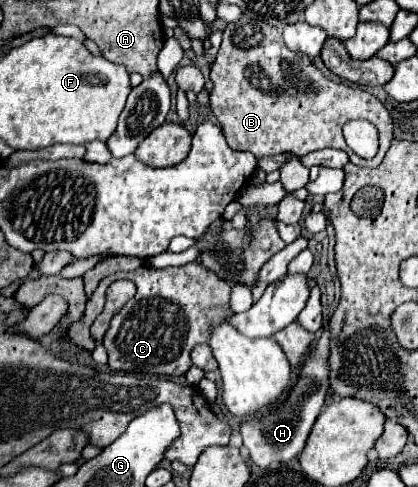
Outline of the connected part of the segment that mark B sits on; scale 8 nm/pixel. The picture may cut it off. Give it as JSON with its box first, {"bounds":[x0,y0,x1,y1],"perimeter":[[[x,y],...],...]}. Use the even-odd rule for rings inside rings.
{"bounds":[211,17,393,167],"perimeter":[[[241,17],[237,23],[227,23],[225,33],[223,33],[223,43],[219,49],[219,55],[211,67],[211,111],[221,123],[221,129],[225,131],[227,143],[235,151],[251,151],[257,159],[269,157],[269,155],[279,155],[279,153],[293,153],[293,155],[307,155],[317,149],[341,149],[349,155],[353,165],[359,167],[379,167],[389,143],[393,139],[393,121],[385,105],[375,99],[371,93],[359,89],[359,87],[349,87],[345,83],[335,83],[327,79],[307,55],[303,53],[293,53],[285,47],[281,33],[263,23],[263,21],[253,21],[249,17]],[[353,119],[367,119],[369,123],[375,125],[379,131],[379,151],[373,159],[363,159],[357,153],[353,153],[345,139],[343,139],[343,125]]]}

